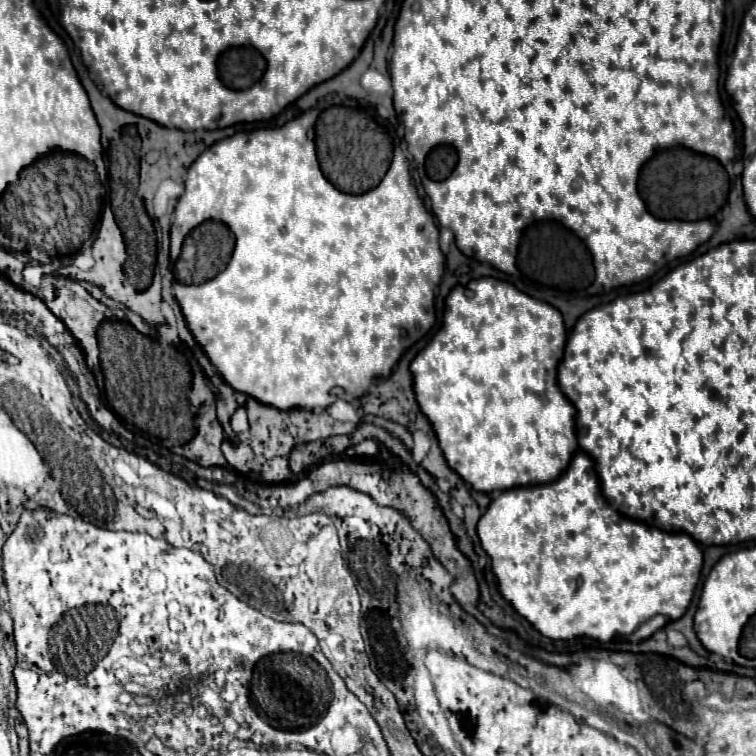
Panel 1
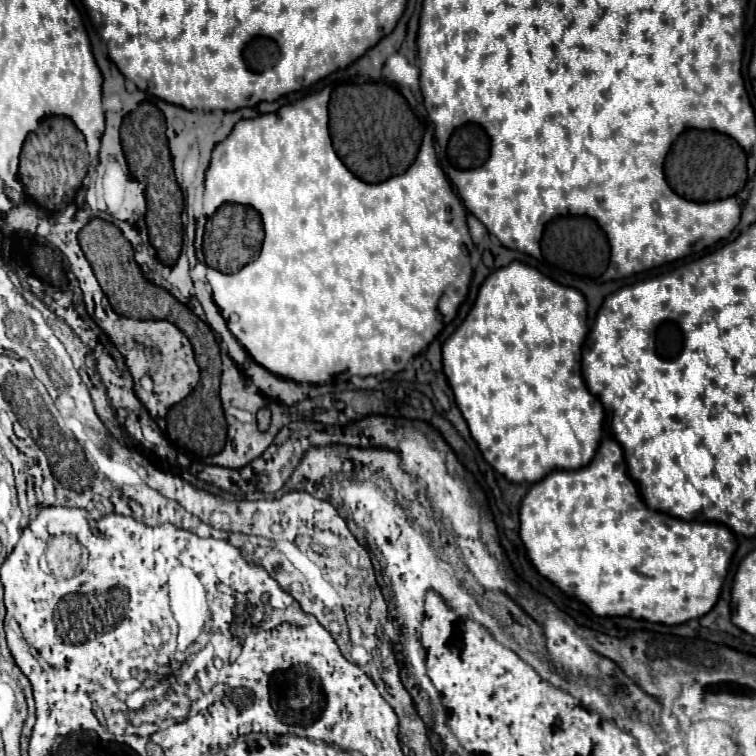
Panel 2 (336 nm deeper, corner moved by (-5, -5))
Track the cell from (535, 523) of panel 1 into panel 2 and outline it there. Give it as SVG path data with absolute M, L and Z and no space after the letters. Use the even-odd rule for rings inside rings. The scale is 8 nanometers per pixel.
M601 441L589 465L577 471L553 471L535 483L521 501L519 537L529 563L563 593L591 607L599 617L633 617L661 625L679 625L703 617L715 605L731 555L735 535L719 523L697 523L651 513L627 477L623 449L617 441Z

